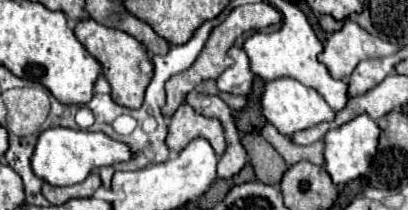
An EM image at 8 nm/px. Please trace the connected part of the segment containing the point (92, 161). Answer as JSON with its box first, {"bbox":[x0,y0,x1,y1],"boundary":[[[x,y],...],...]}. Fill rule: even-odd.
{"bbox":[31,127,133,186],"boundary":[[[56,127],[41,132],[31,158],[31,168],[35,176],[47,184],[73,186],[83,182],[97,168],[111,166],[117,162],[127,162],[129,158],[133,158],[133,150],[125,142],[117,142],[103,132]]]}

